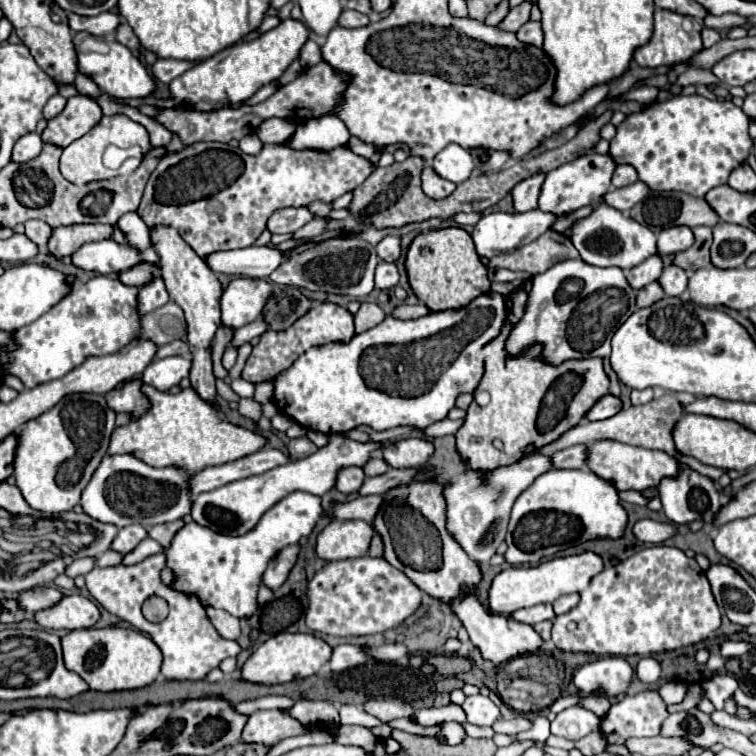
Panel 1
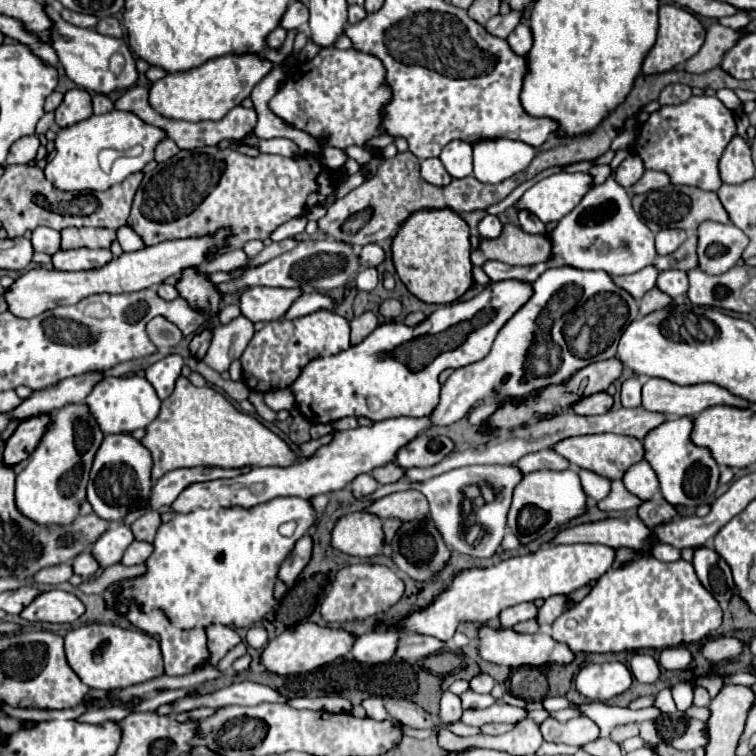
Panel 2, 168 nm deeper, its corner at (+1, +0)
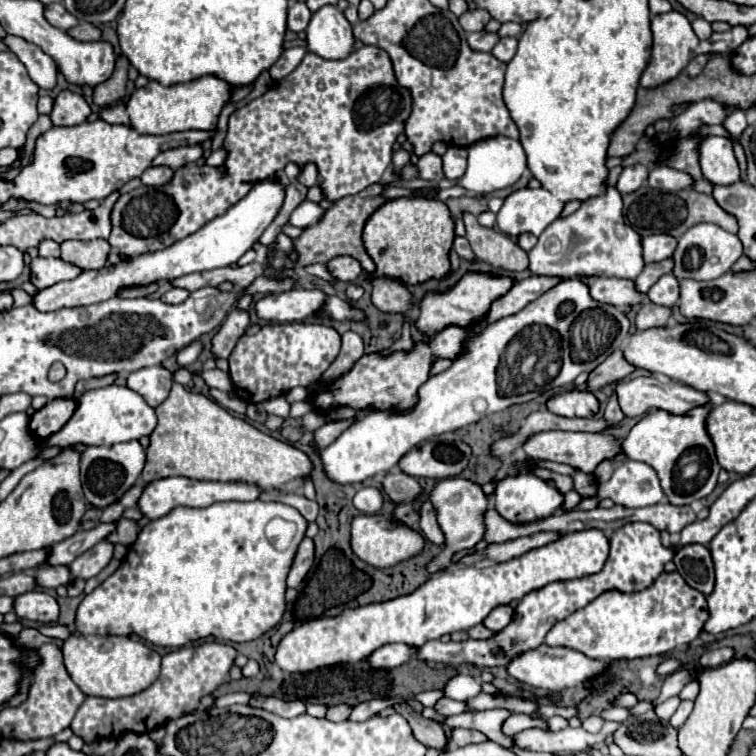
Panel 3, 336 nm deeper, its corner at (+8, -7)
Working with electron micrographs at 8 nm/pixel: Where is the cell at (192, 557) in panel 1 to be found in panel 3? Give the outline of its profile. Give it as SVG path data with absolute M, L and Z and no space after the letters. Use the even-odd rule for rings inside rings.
M229 501L229 503L213 503L207 509L191 509L191 507L175 507L169 515L155 519L151 523L147 523L137 541L129 547L127 557L123 559L121 567L107 577L105 583L101 583L93 593L85 595L85 599L81 601L79 609L77 609L77 621L75 621L75 631L85 633L85 635L137 635L147 639L153 645L161 645L161 647L175 647L181 649L187 643L195 643L199 639L205 637L215 637L215 639L223 639L223 641L235 641L235 643L243 643L243 641L251 641L261 637L265 631L269 631L271 627L277 625L277 621L281 619L283 611L285 611L285 577L289 573L289 567L293 563L295 551L301 543L301 539L305 537L305 529L307 529L307 521L301 517L301 513L285 503L279 501L249 501L249 503L239 503L239 501ZM275 517L289 517L289 521L293 521L297 525L297 533L289 545L289 549L285 551L277 551L269 539L265 537L265 525L275 519Z

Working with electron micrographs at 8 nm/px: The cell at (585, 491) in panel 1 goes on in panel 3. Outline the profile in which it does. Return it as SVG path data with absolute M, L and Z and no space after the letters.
M525 473L525 475L517 475L517 477L505 477L497 489L495 489L495 509L497 513L507 519L509 523L533 523L533 521L541 521L541 519L547 519L551 517L557 509L563 507L563 493L549 485L547 481L531 475L531 473Z

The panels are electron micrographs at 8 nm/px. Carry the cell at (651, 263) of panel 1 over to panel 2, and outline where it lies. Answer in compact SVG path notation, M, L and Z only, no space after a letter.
M648 266L630 276L612 276L612 282L618 288L624 288L628 294L632 294L634 300L640 300L648 290L652 290L656 286L656 278L658 278L656 268Z

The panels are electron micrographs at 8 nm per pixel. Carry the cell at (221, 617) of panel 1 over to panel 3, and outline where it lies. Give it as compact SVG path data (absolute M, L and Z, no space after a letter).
M207 641L197 645L181 647L173 653L167 653L161 663L161 675L159 679L145 691L133 695L133 697L121 697L121 699L101 699L101 697L87 697L79 711L73 717L71 729L75 735L83 737L85 743L97 741L97 739L117 739L125 731L135 733L149 733L151 729L157 729L171 719L177 719L193 709L199 707L199 699L203 695L209 695L215 687L223 683L227 677L231 665L235 659L235 649L227 643L219 641Z

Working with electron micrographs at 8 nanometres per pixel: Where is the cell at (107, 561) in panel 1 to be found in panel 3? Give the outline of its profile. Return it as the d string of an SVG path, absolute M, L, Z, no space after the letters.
M45 565L37 571L37 585L39 587L59 587L59 585L69 585L71 583L71 571L65 565L53 567L53 565Z

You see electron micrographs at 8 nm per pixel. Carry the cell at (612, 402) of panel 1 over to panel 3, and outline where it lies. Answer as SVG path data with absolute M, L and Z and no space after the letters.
M565 391L547 401L547 409L561 417L593 417L599 411L599 401L589 391Z

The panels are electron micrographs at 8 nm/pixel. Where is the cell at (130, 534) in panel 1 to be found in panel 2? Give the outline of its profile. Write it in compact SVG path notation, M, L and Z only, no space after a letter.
M114 524L110 526L92 546L92 556L100 564L100 568L108 568L122 560L124 550L134 542L134 534L130 526Z

